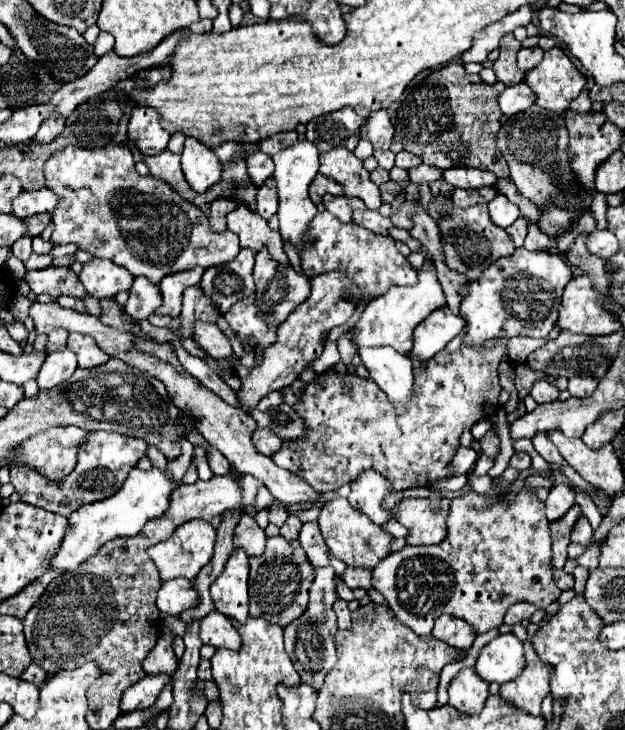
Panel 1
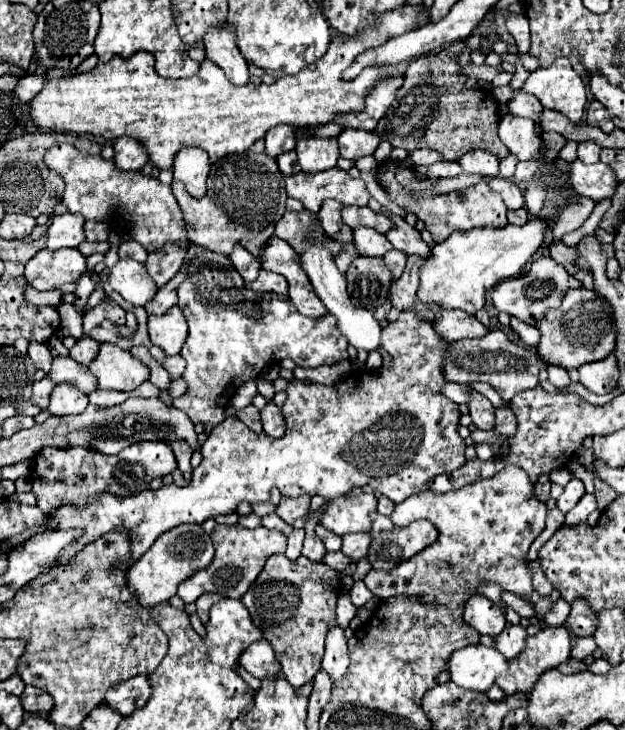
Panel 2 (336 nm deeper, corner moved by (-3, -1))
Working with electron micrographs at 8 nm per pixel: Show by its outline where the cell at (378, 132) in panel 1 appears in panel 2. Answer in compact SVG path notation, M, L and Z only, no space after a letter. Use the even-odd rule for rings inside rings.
M345 129L337 139L339 139L341 157L345 157L349 161L357 161L365 155L373 155L381 141L377 135L373 135L365 129Z

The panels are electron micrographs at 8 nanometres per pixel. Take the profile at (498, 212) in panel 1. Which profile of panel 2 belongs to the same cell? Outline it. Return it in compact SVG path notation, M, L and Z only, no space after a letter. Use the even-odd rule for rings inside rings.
M493 177L489 181L489 187L497 193L501 193L507 209L519 209L525 205L525 199L523 199L523 191L519 185L507 181L507 179L501 179L501 177Z

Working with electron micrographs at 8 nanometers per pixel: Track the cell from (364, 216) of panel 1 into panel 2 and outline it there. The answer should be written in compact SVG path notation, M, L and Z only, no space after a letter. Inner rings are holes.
M359 227L355 229L355 249L357 255L383 257L387 251L391 251L391 243L387 243L385 235L379 235L367 227Z

